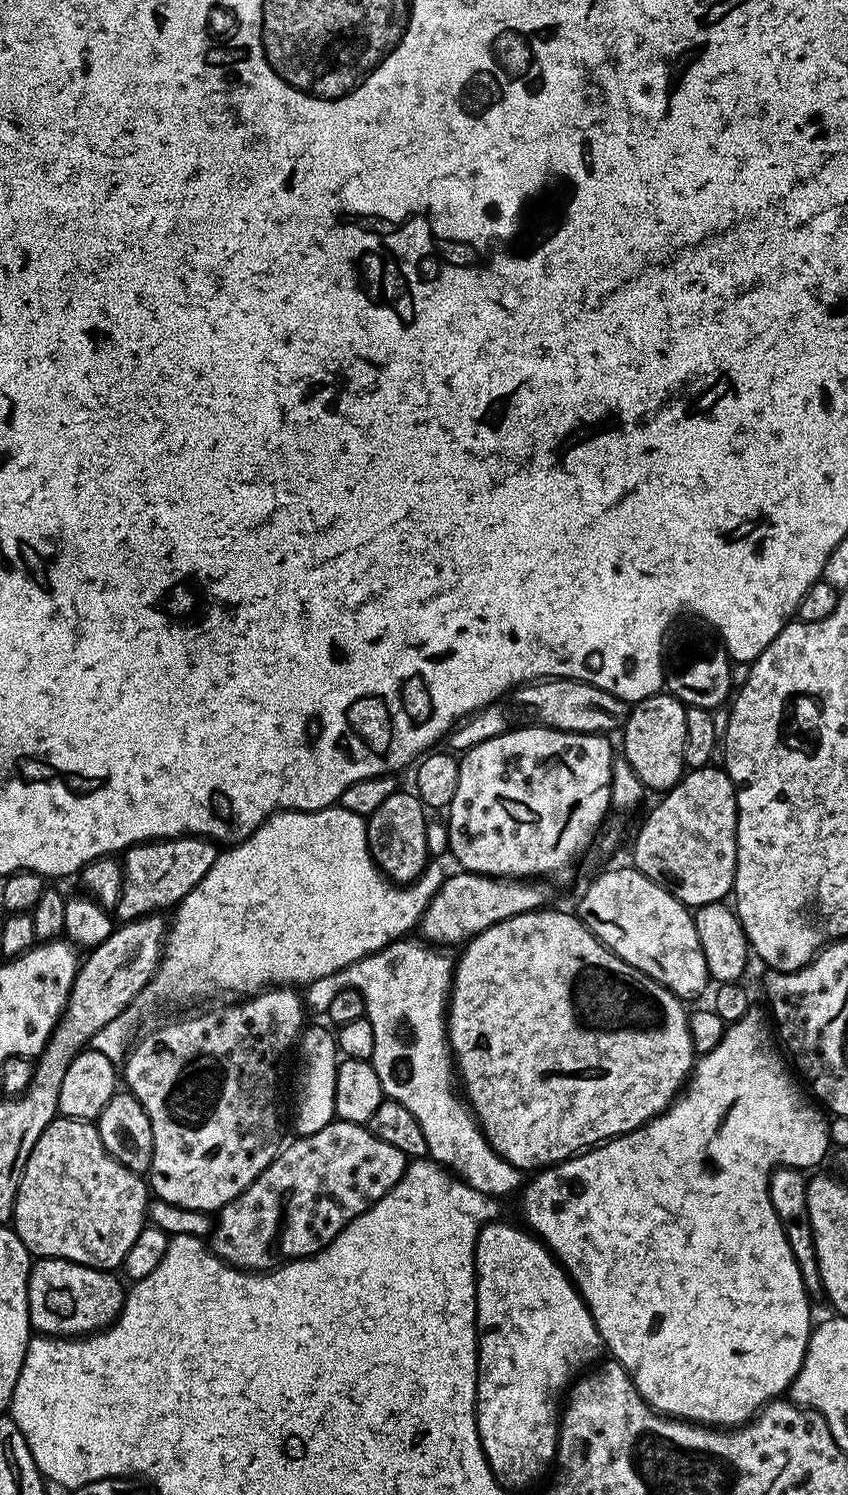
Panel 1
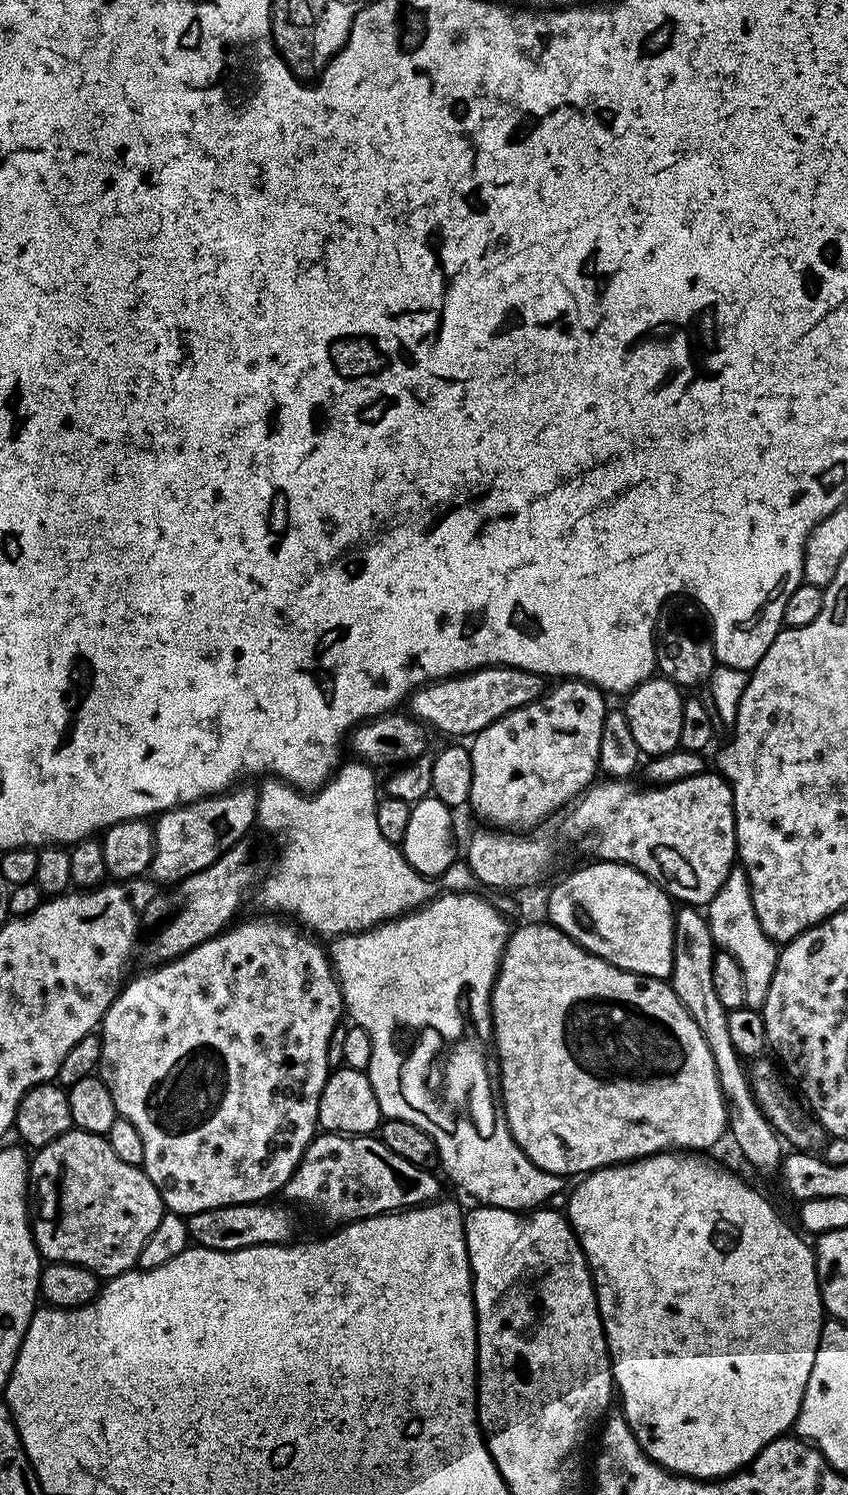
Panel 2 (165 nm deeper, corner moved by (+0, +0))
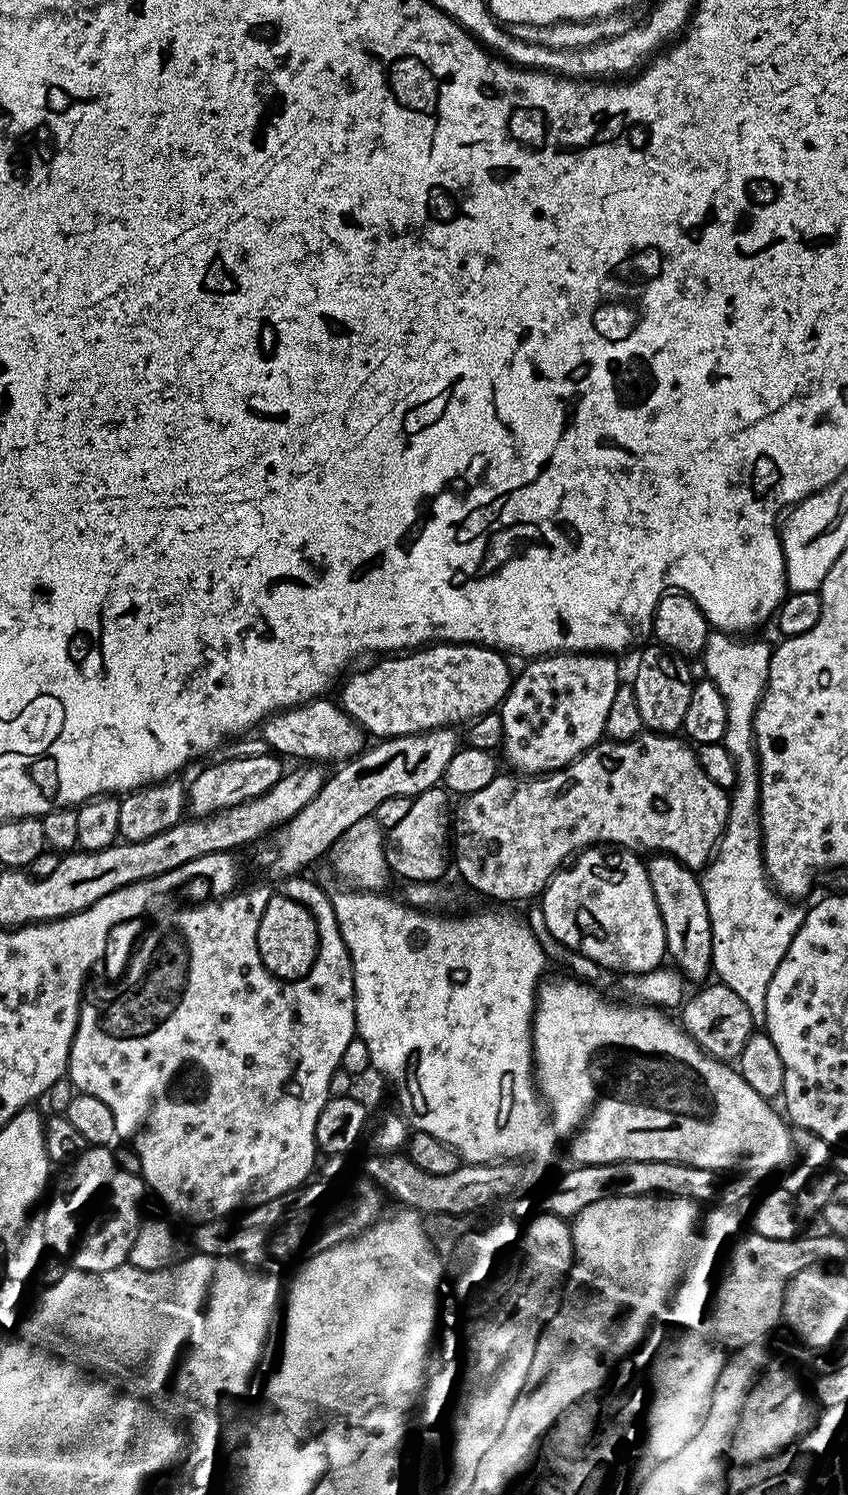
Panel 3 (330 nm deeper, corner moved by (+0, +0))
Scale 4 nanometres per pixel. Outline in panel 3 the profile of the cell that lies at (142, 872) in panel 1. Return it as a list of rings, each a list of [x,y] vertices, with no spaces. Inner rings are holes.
[[[276,754],[268,756],[236,756],[233,760],[220,760],[209,768],[204,768],[189,783],[186,788],[186,808],[193,817],[213,816],[216,812],[226,810],[230,806],[238,806],[247,800],[253,800],[255,796],[266,794],[280,777],[284,775],[286,768],[282,766],[281,757]]]

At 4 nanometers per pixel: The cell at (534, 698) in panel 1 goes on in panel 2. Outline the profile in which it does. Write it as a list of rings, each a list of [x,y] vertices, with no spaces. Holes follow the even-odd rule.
[[[494,664],[487,668],[475,668],[472,672],[465,672],[459,676],[450,676],[447,680],[433,680],[416,689],[410,697],[411,715],[421,724],[427,724],[429,729],[445,732],[448,738],[471,738],[477,732],[486,730],[498,718],[518,710],[522,706],[539,700],[546,691],[545,677],[538,672],[527,672],[525,668],[512,668],[509,664]]]

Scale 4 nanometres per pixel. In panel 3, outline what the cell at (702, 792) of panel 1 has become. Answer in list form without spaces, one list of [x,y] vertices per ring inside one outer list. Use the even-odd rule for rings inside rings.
[[[645,730],[632,740],[609,740],[604,738],[590,751],[583,752],[568,767],[559,768],[557,772],[549,772],[543,776],[533,776],[531,778],[523,774],[507,775],[497,774],[494,782],[490,782],[490,786],[482,786],[482,790],[463,797],[459,801],[460,809],[457,812],[455,809],[454,819],[450,824],[450,832],[454,837],[454,868],[460,871],[461,878],[474,891],[481,892],[482,895],[489,896],[492,900],[528,900],[531,896],[539,897],[545,886],[550,883],[557,872],[561,871],[562,865],[573,853],[593,846],[615,846],[626,848],[629,852],[637,854],[673,856],[678,862],[682,862],[690,869],[703,870],[707,868],[713,852],[716,851],[716,845],[720,843],[720,835],[724,833],[726,818],[728,817],[729,793],[718,787],[706,774],[706,770],[702,770],[700,759],[696,756],[696,748],[676,734]]]

